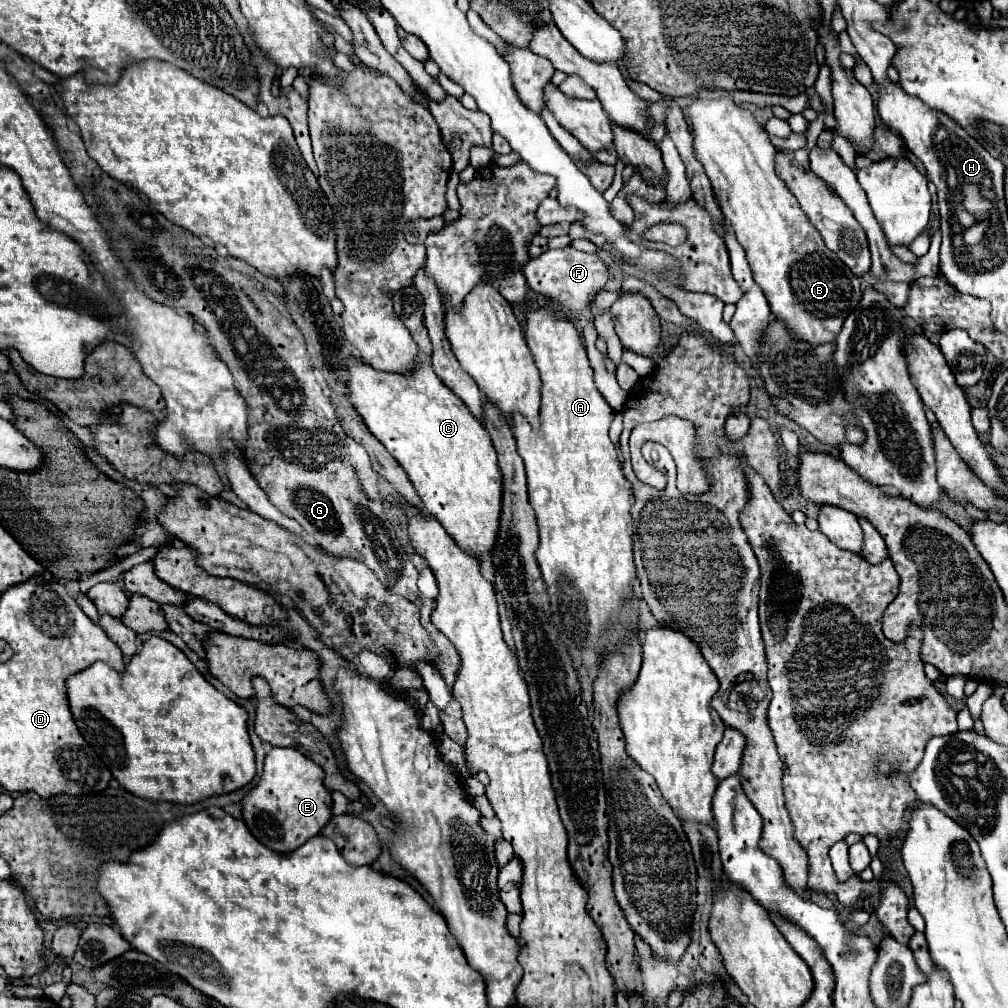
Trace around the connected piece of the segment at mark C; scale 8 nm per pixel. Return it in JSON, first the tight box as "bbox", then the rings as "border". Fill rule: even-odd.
{"bbox":[349,359,503,557],"border":[[[359,359],[349,361],[351,383],[349,399],[355,405],[357,413],[363,417],[369,431],[387,447],[387,451],[397,459],[397,463],[409,475],[415,491],[419,493],[423,507],[433,515],[447,533],[457,541],[459,547],[467,549],[473,557],[481,557],[491,553],[495,545],[495,533],[499,531],[499,505],[501,505],[501,489],[503,477],[497,469],[497,453],[485,431],[483,423],[471,417],[471,411],[463,405],[463,401],[451,393],[443,385],[443,381],[433,373],[427,361],[421,361],[413,373],[383,373]]]}

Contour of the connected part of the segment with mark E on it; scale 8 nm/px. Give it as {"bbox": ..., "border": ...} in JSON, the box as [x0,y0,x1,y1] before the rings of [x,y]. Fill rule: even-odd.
{"bbox":[243,749,331,853],"border":[[[269,749],[259,785],[243,799],[243,819],[265,847],[289,853],[321,833],[331,817],[331,791],[323,785],[323,769],[297,749]]]}

